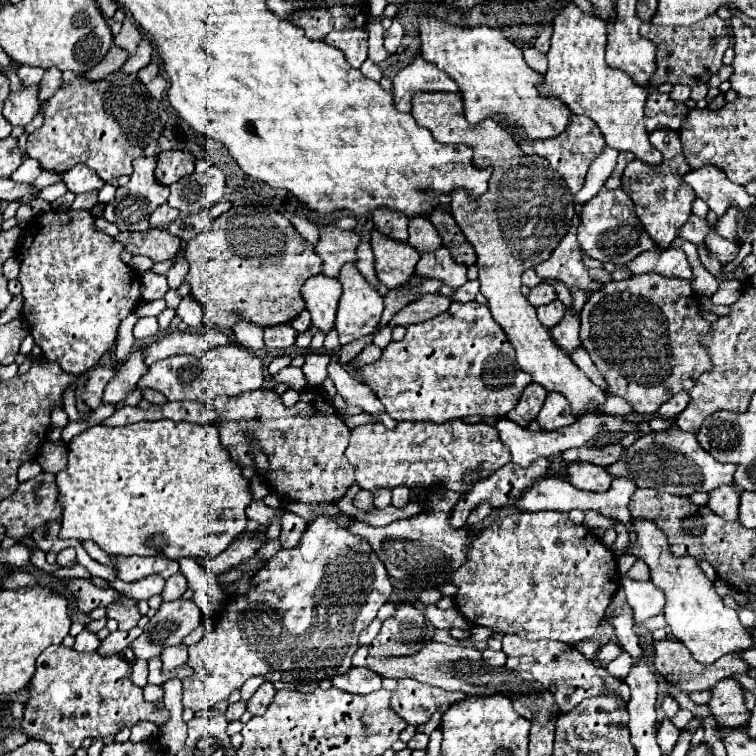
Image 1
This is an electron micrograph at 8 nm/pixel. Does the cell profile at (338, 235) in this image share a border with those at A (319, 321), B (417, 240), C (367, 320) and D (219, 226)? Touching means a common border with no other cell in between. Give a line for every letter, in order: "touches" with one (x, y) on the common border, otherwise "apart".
A: touches (329, 276)
B: apart
C: touches (343, 265)
D: touches (320, 258)

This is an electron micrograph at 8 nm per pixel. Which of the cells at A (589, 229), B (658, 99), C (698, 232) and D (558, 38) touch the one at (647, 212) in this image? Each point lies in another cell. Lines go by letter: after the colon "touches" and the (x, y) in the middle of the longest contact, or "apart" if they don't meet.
A: touches (638, 218)
B: touches (664, 128)
C: touches (683, 225)
D: touches (657, 150)

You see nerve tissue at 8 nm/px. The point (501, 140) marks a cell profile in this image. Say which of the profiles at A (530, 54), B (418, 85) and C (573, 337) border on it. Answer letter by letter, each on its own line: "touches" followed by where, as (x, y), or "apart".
A: apart
B: touches (424, 92)
C: touches (558, 344)

